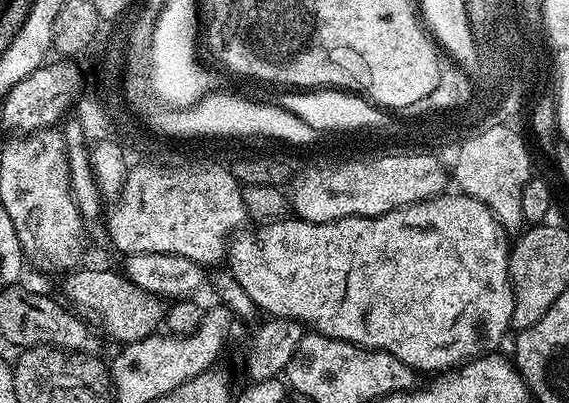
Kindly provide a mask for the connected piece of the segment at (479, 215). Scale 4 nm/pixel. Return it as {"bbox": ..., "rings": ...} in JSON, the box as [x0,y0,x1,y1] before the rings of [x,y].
{"bbox":[228,192,514,372],"rings":[[[443,192],[436,198],[414,202],[410,206],[382,214],[378,218],[341,218],[335,222],[309,222],[297,216],[283,216],[273,222],[255,225],[255,230],[243,229],[237,235],[239,238],[235,242],[233,239],[228,246],[229,272],[240,282],[241,288],[248,292],[255,307],[259,311],[267,310],[267,315],[294,318],[329,338],[351,342],[368,350],[383,350],[396,356],[396,360],[411,366],[415,372],[442,372],[447,368],[461,366],[463,362],[480,358],[499,349],[498,345],[501,344],[506,330],[511,329],[514,289],[510,283],[510,246],[506,231],[502,229],[496,216],[492,216],[489,208],[480,204],[480,200],[469,198],[461,192],[450,193]]]}

